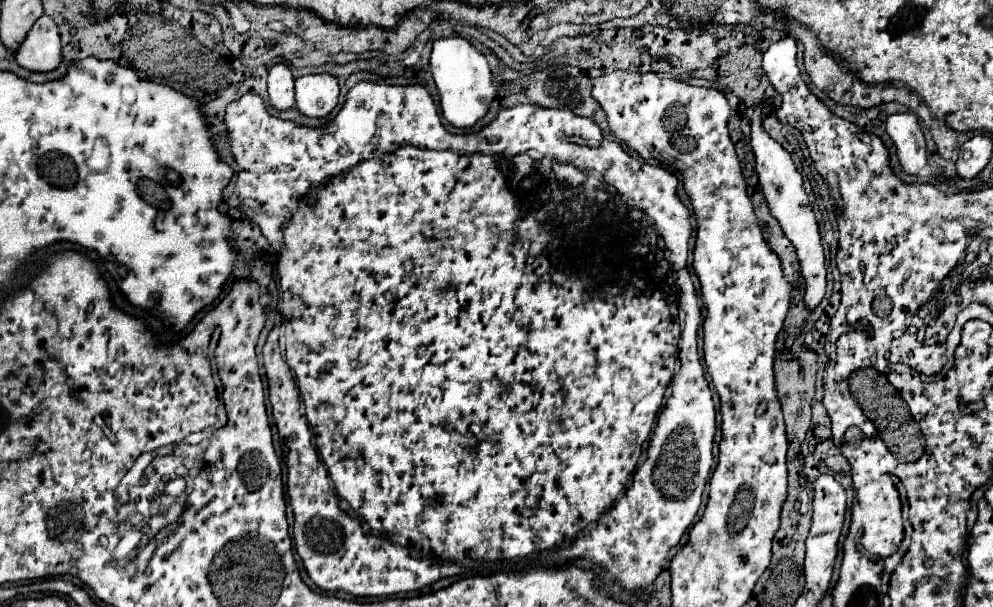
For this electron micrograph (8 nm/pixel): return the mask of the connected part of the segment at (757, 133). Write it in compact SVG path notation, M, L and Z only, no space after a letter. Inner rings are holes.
M754 105L750 111L750 125L752 125L752 151L754 151L754 161L756 161L756 173L766 197L766 203L770 207L770 213L778 219L780 227L784 229L784 235L792 241L798 253L800 269L806 279L806 293L804 301L808 309L814 309L826 291L826 267L824 267L824 249L820 243L820 233L818 233L818 223L814 217L814 211L808 203L808 195L802 187L802 175L794 167L794 161L790 153L774 141L764 129L762 129L762 107L764 105Z

